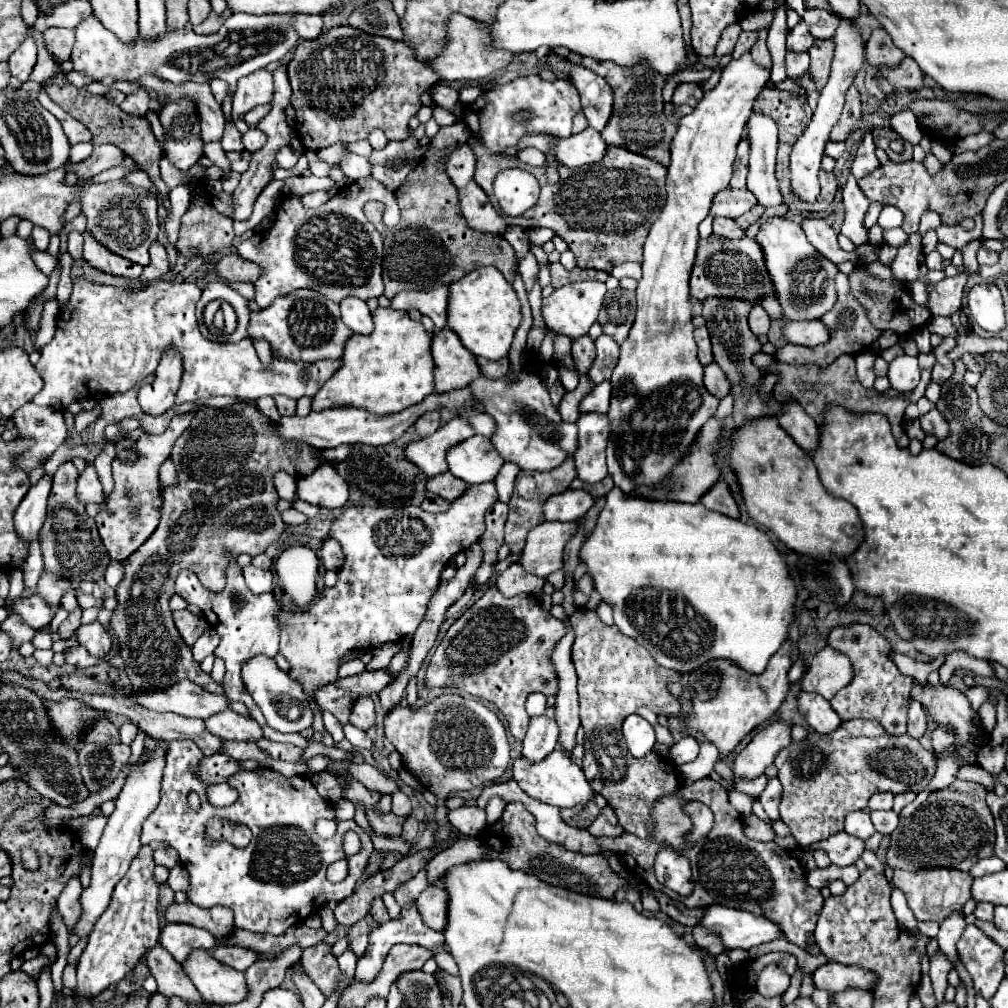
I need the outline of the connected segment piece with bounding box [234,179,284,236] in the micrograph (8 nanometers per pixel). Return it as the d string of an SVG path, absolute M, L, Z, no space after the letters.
M273 179L263 189L254 203L250 218L246 222L234 222L236 236L242 236L244 232L254 229L266 216L270 216L274 212L276 200L278 200L278 192L282 192L283 186L283 181Z

